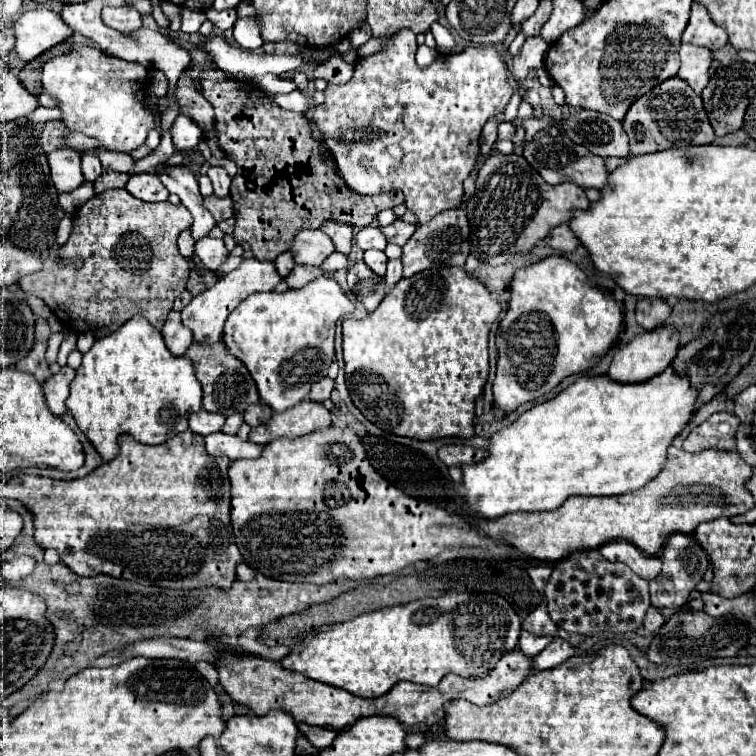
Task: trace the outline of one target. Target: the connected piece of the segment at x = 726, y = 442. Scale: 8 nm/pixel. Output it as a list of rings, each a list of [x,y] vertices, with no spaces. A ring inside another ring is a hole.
[[[716,412],[706,422],[696,426],[684,440],[686,452],[700,452],[706,448],[714,450],[736,450],[736,430],[740,422],[730,412]]]

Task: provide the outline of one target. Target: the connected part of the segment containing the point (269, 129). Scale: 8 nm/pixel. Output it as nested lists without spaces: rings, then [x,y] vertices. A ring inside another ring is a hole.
[[[218,68],[202,70],[198,80],[200,80],[202,96],[216,110],[218,140],[222,142],[226,156],[238,168],[230,186],[230,198],[234,202],[234,218],[236,218],[234,240],[248,242],[256,258],[274,260],[280,252],[286,252],[292,248],[294,236],[300,230],[320,228],[324,220],[336,220],[336,222],[346,222],[346,224],[364,228],[364,226],[370,226],[370,222],[380,210],[394,208],[404,202],[404,194],[400,190],[384,192],[378,196],[360,196],[346,190],[346,186],[342,186],[342,180],[338,178],[332,154],[326,150],[322,142],[314,138],[310,122],[304,118],[304,114],[288,112],[276,104],[270,104],[258,86],[228,78]]]

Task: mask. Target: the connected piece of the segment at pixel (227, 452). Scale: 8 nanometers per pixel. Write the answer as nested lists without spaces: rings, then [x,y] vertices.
[[[216,432],[204,438],[206,440],[206,452],[210,456],[228,456],[230,460],[240,458],[258,458],[262,454],[260,444],[252,444],[248,440],[240,440],[238,436]]]

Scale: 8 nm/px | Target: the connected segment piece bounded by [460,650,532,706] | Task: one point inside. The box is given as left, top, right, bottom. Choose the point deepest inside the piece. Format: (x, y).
(511, 671)

